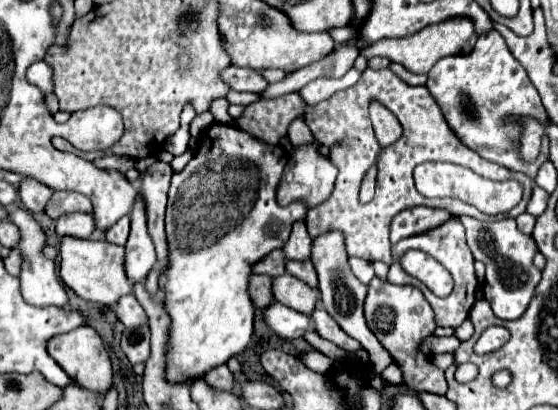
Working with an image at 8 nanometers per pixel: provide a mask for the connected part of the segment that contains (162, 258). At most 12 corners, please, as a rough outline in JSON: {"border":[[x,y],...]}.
{"border":[[157,161],[143,175],[141,195],[157,249],[167,269],[165,205],[173,169]]}

